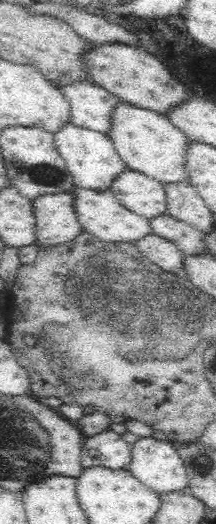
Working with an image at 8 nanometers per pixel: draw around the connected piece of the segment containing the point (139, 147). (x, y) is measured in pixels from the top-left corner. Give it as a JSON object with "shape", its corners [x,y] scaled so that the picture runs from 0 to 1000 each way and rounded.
{"shape":[[[551,193],[546,200],[528,200],[528,208],[509,212],[509,242],[491,250],[491,258],[519,269],[519,279],[528,279],[537,294],[556,298],[569,313],[602,324],[657,330],[750,353],[806,351],[810,347],[875,351],[847,303],[852,296],[861,296],[866,258],[847,250],[833,250],[833,246],[806,242],[787,235],[787,229],[769,227],[759,218]]]}

